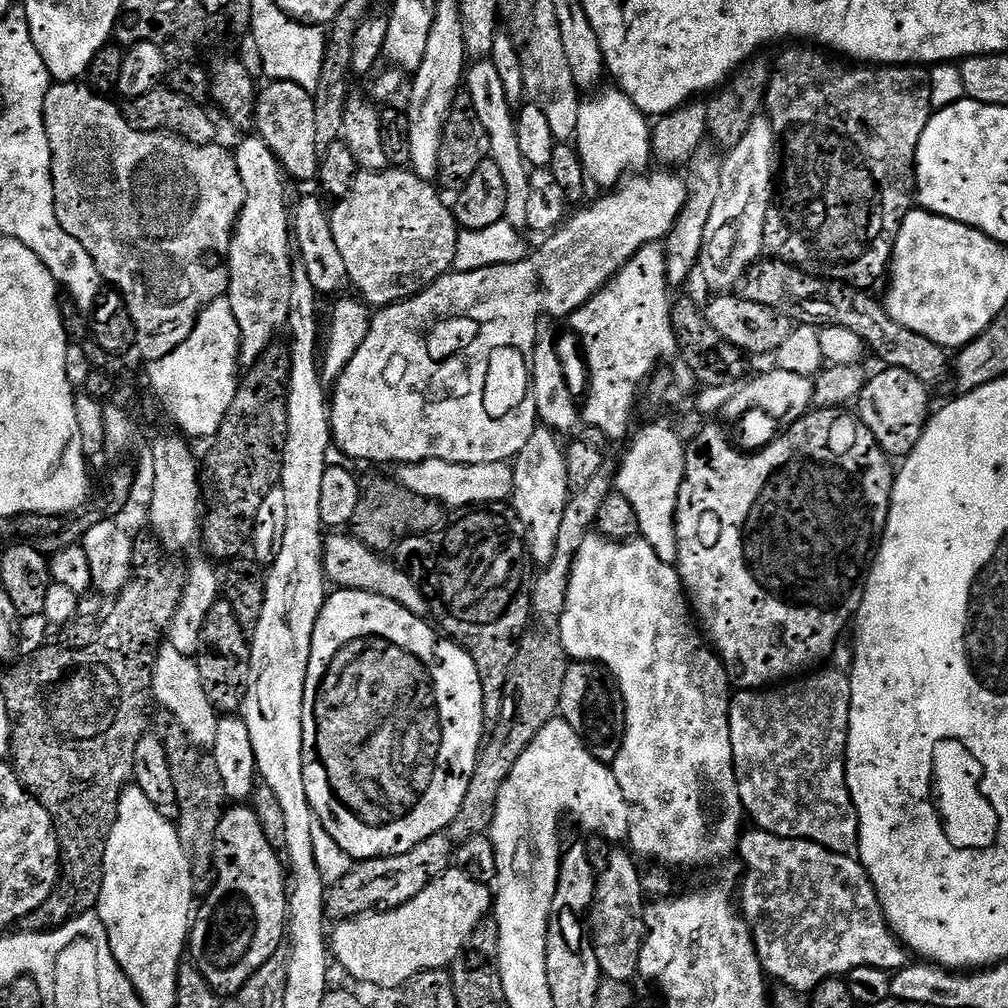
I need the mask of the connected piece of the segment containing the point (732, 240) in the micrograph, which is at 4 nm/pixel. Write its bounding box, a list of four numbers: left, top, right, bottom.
[698,114,777,294]

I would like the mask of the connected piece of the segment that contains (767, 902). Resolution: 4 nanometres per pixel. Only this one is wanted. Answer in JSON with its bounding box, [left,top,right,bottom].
[738,830,910,994]

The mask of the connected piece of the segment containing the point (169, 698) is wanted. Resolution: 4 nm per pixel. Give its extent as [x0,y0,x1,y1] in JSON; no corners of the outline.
[152,646,219,749]

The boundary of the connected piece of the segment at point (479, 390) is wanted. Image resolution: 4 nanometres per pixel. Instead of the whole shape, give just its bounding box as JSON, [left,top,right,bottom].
[330,170,688,464]

